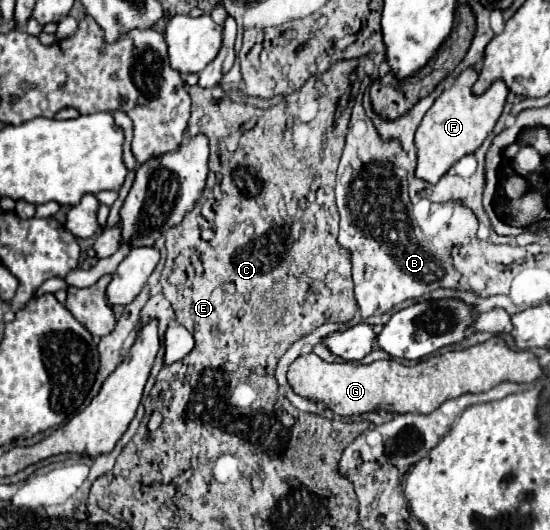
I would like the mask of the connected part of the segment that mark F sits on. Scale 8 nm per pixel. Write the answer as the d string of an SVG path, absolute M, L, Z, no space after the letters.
M466 68L450 88L446 88L432 104L432 108L424 114L424 120L420 122L416 130L416 148L418 148L418 168L416 176L436 184L456 160L462 156L474 152L494 130L502 108L506 104L508 86L504 80L494 82L484 94L476 96L472 94L472 84L476 82L478 72L474 68Z

